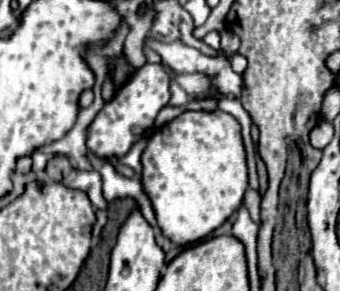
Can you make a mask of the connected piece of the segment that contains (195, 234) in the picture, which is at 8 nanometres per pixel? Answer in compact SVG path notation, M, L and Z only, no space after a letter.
M185 111L157 129L141 155L145 191L165 237L177 245L205 239L243 203L247 163L237 119L225 111Z

